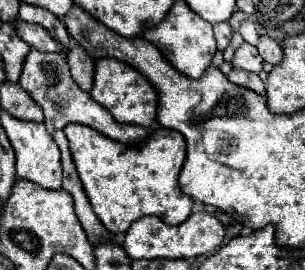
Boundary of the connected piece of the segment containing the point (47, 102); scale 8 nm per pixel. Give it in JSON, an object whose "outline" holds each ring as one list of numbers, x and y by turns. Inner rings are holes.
{"outline":[[31,49,27,59,25,59,25,65,23,65,23,73,21,73,19,85,45,111,45,127,47,127,49,133,53,133,57,129,63,129,69,123,81,123,81,125,97,129,99,133,103,133,105,137,109,137,113,141,127,143,127,145,139,143,139,141,147,139,151,135,151,129,147,129,147,127,117,123,105,107,95,103,89,93,81,91,75,85,75,81,71,79,69,65,65,63,65,57,61,53,41,53,37,49]]}

